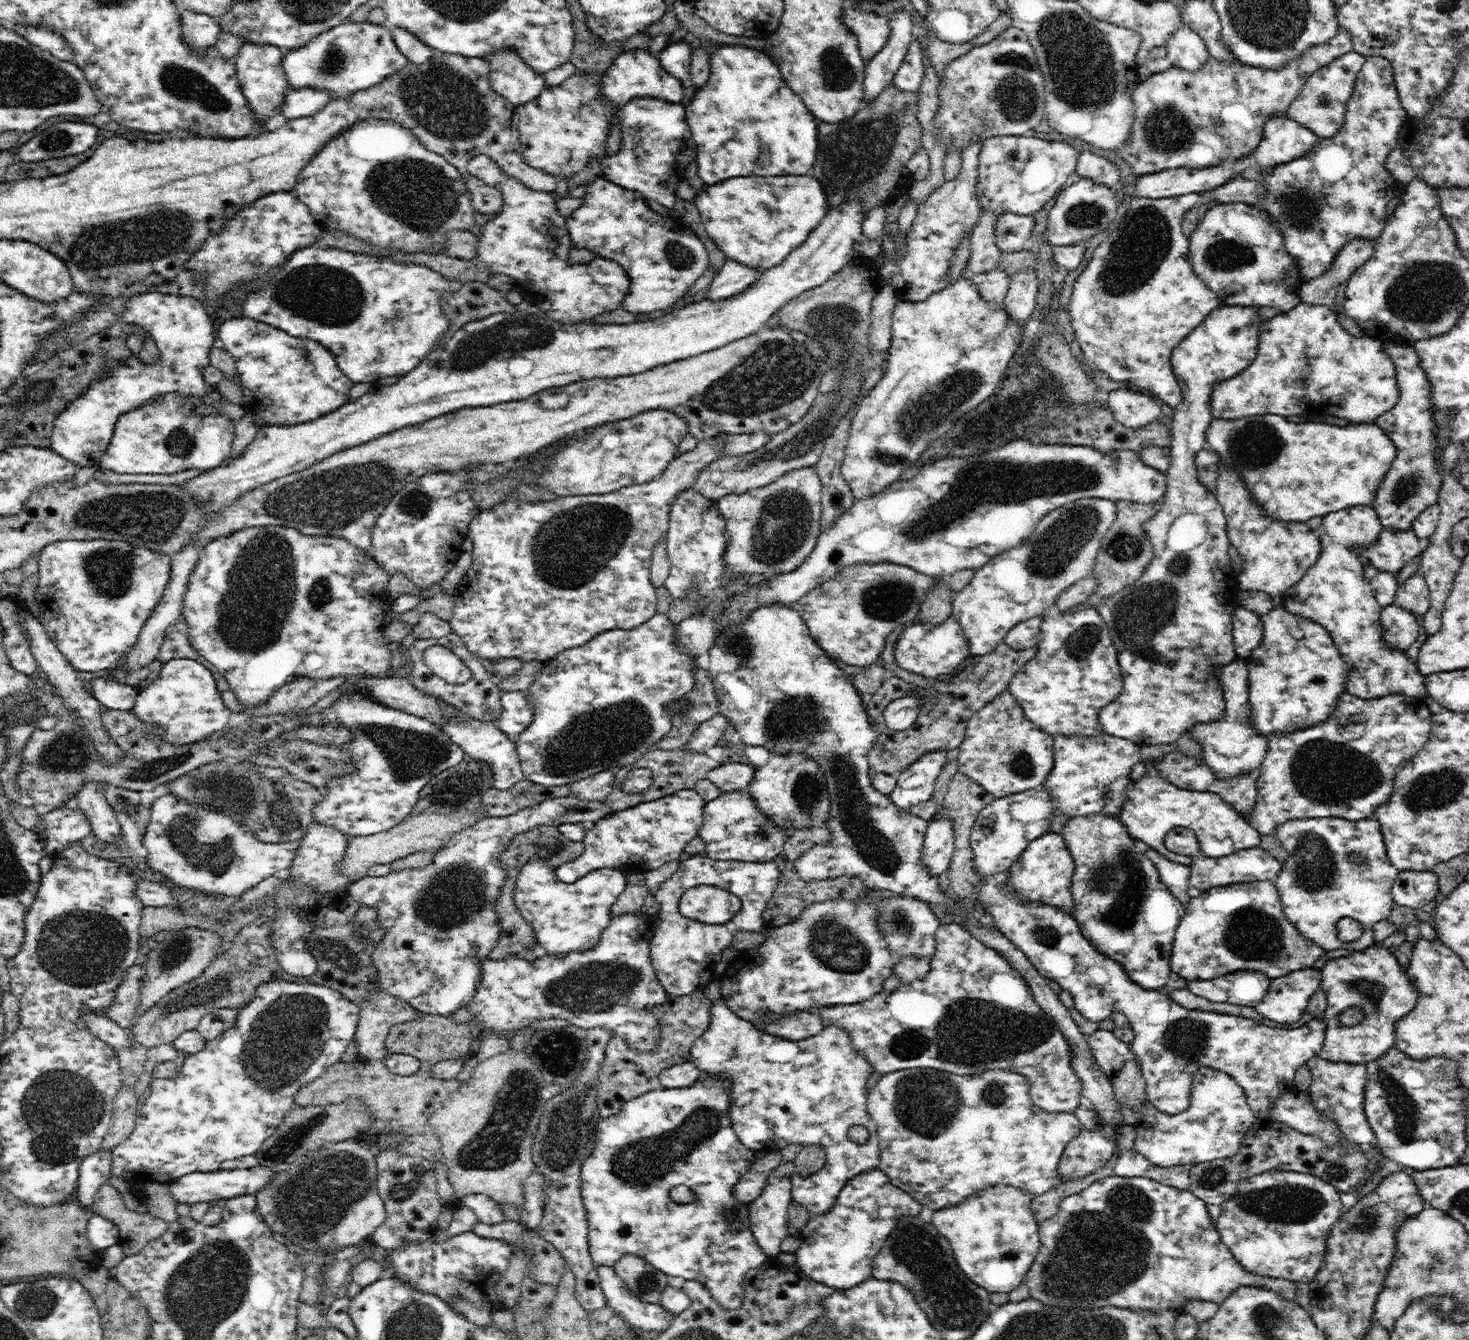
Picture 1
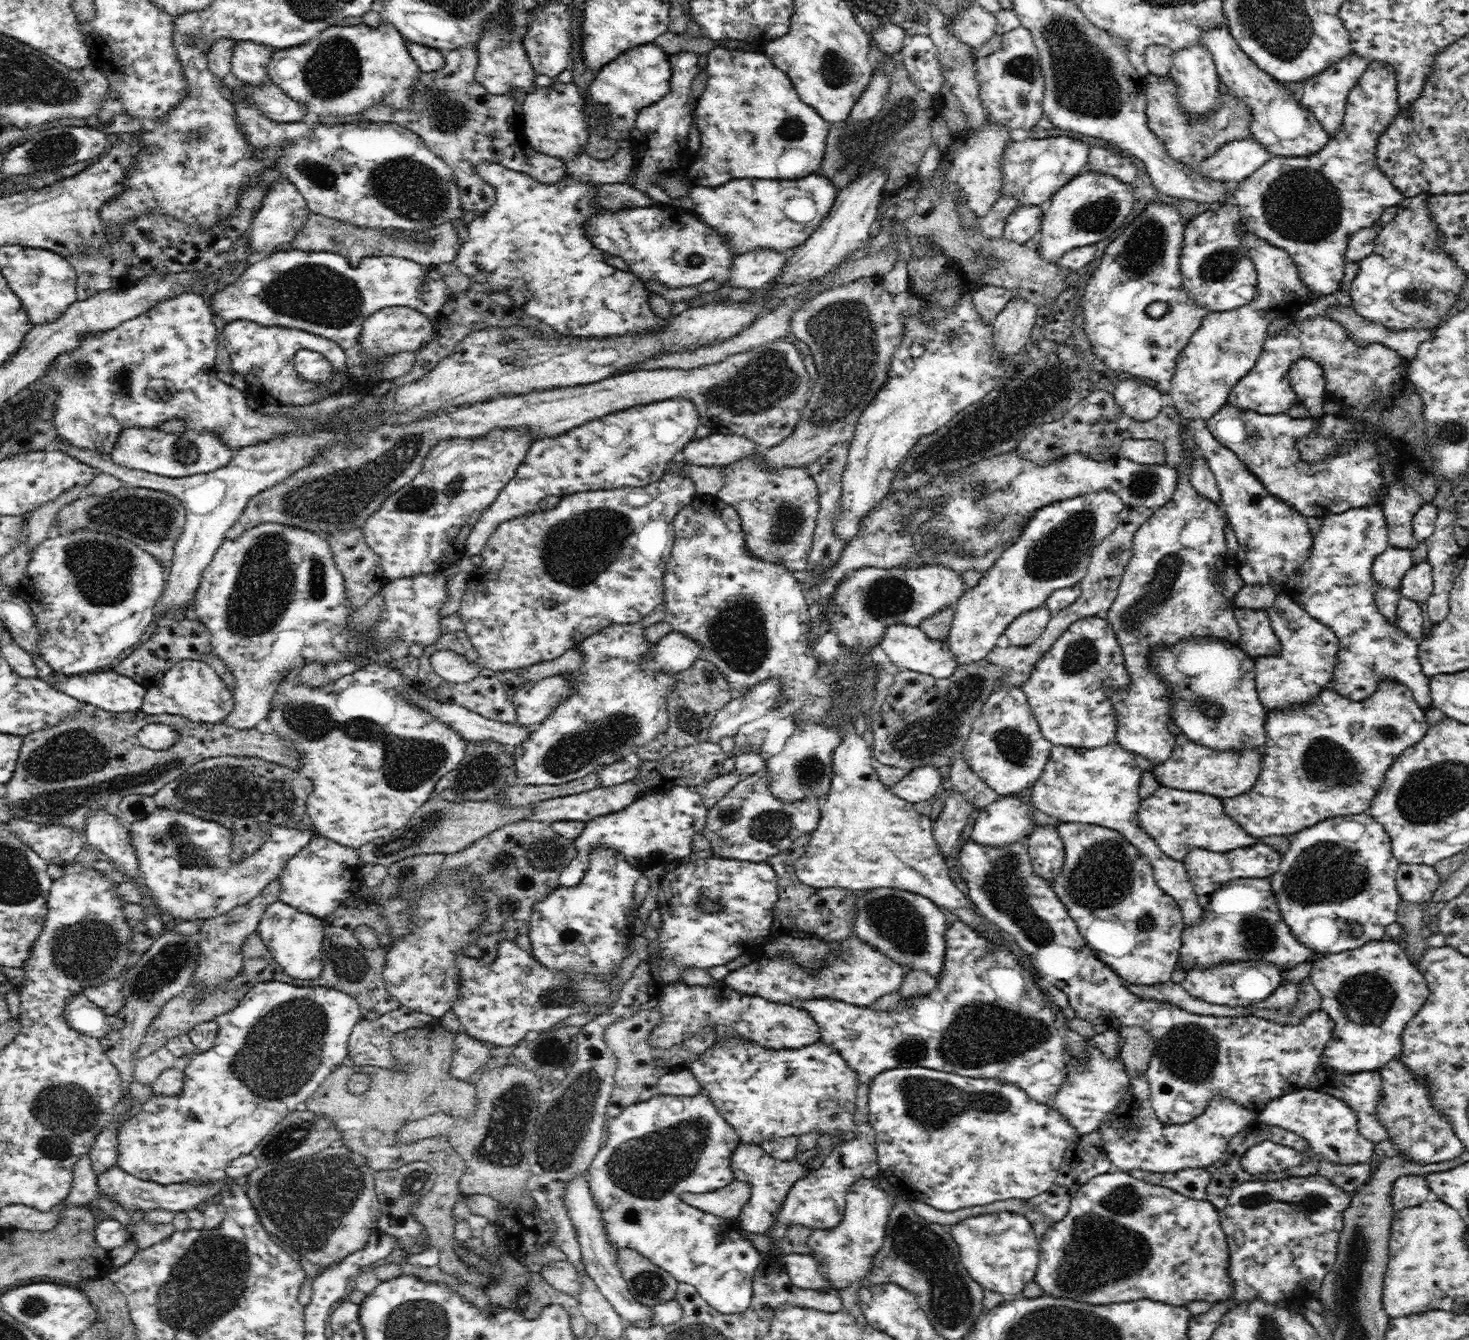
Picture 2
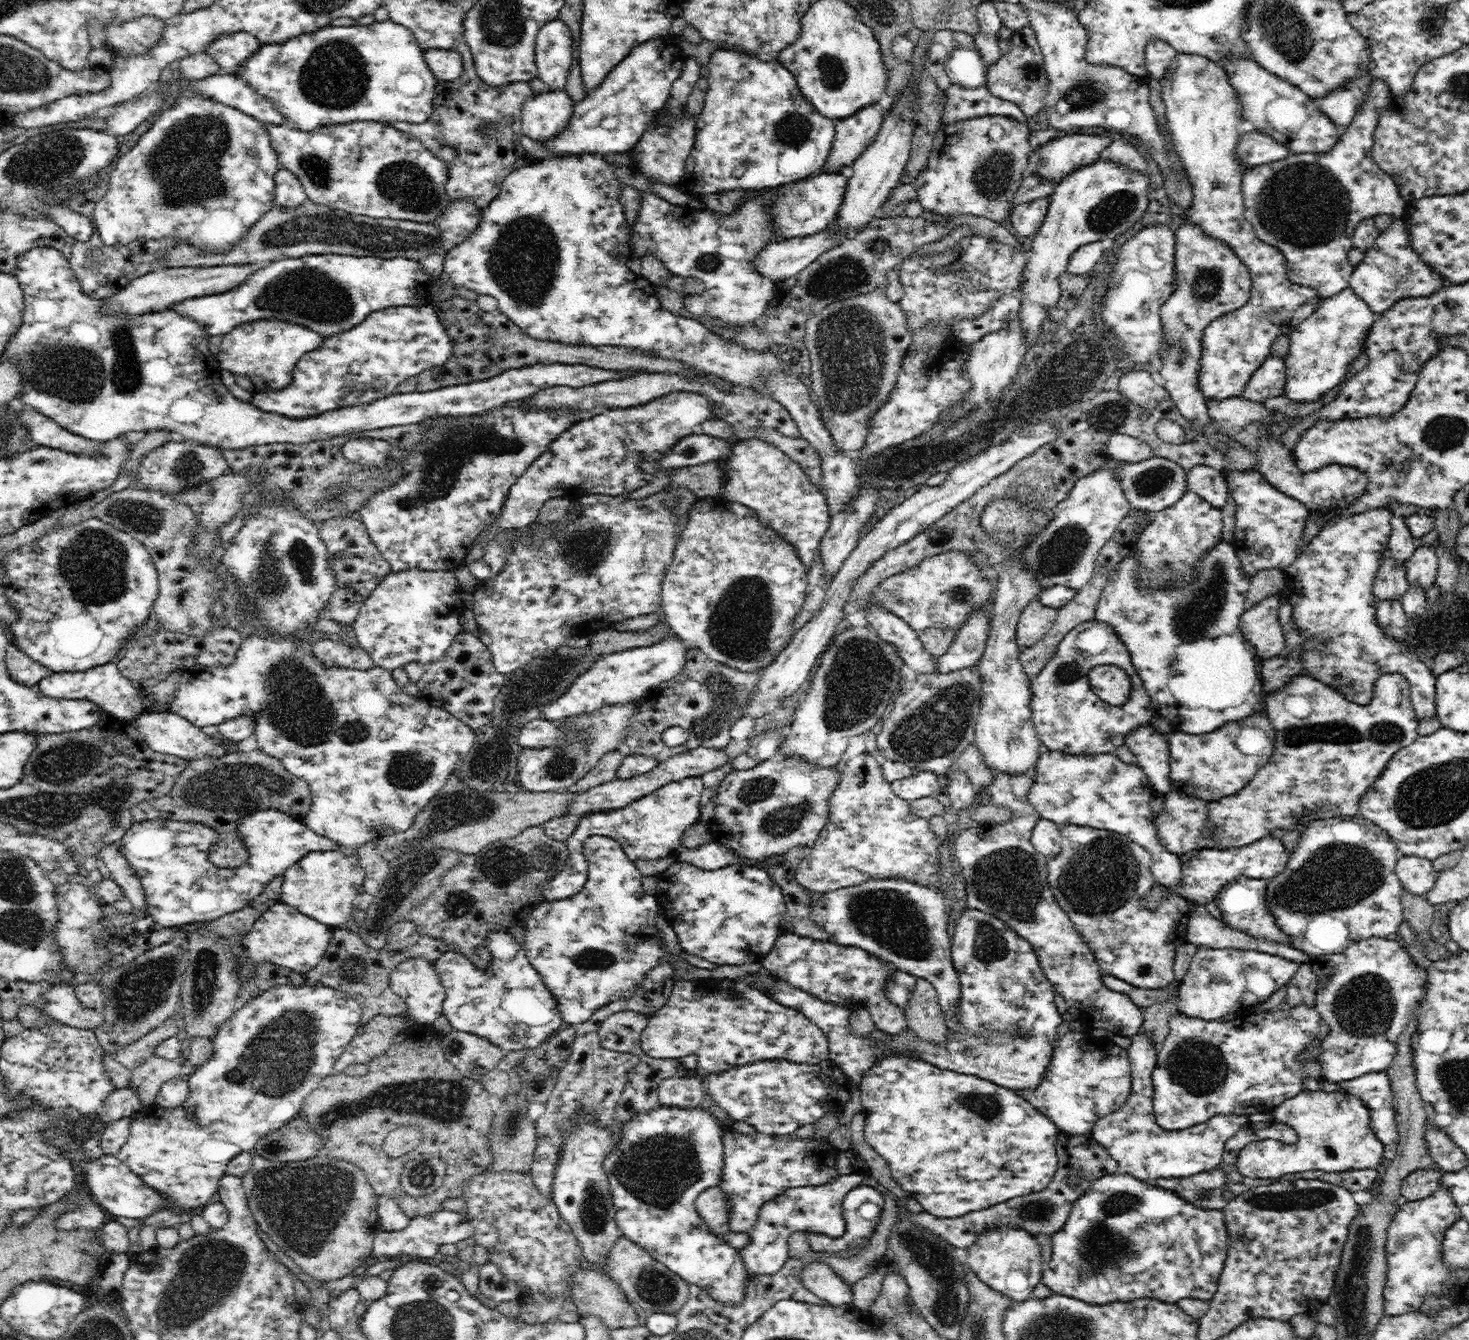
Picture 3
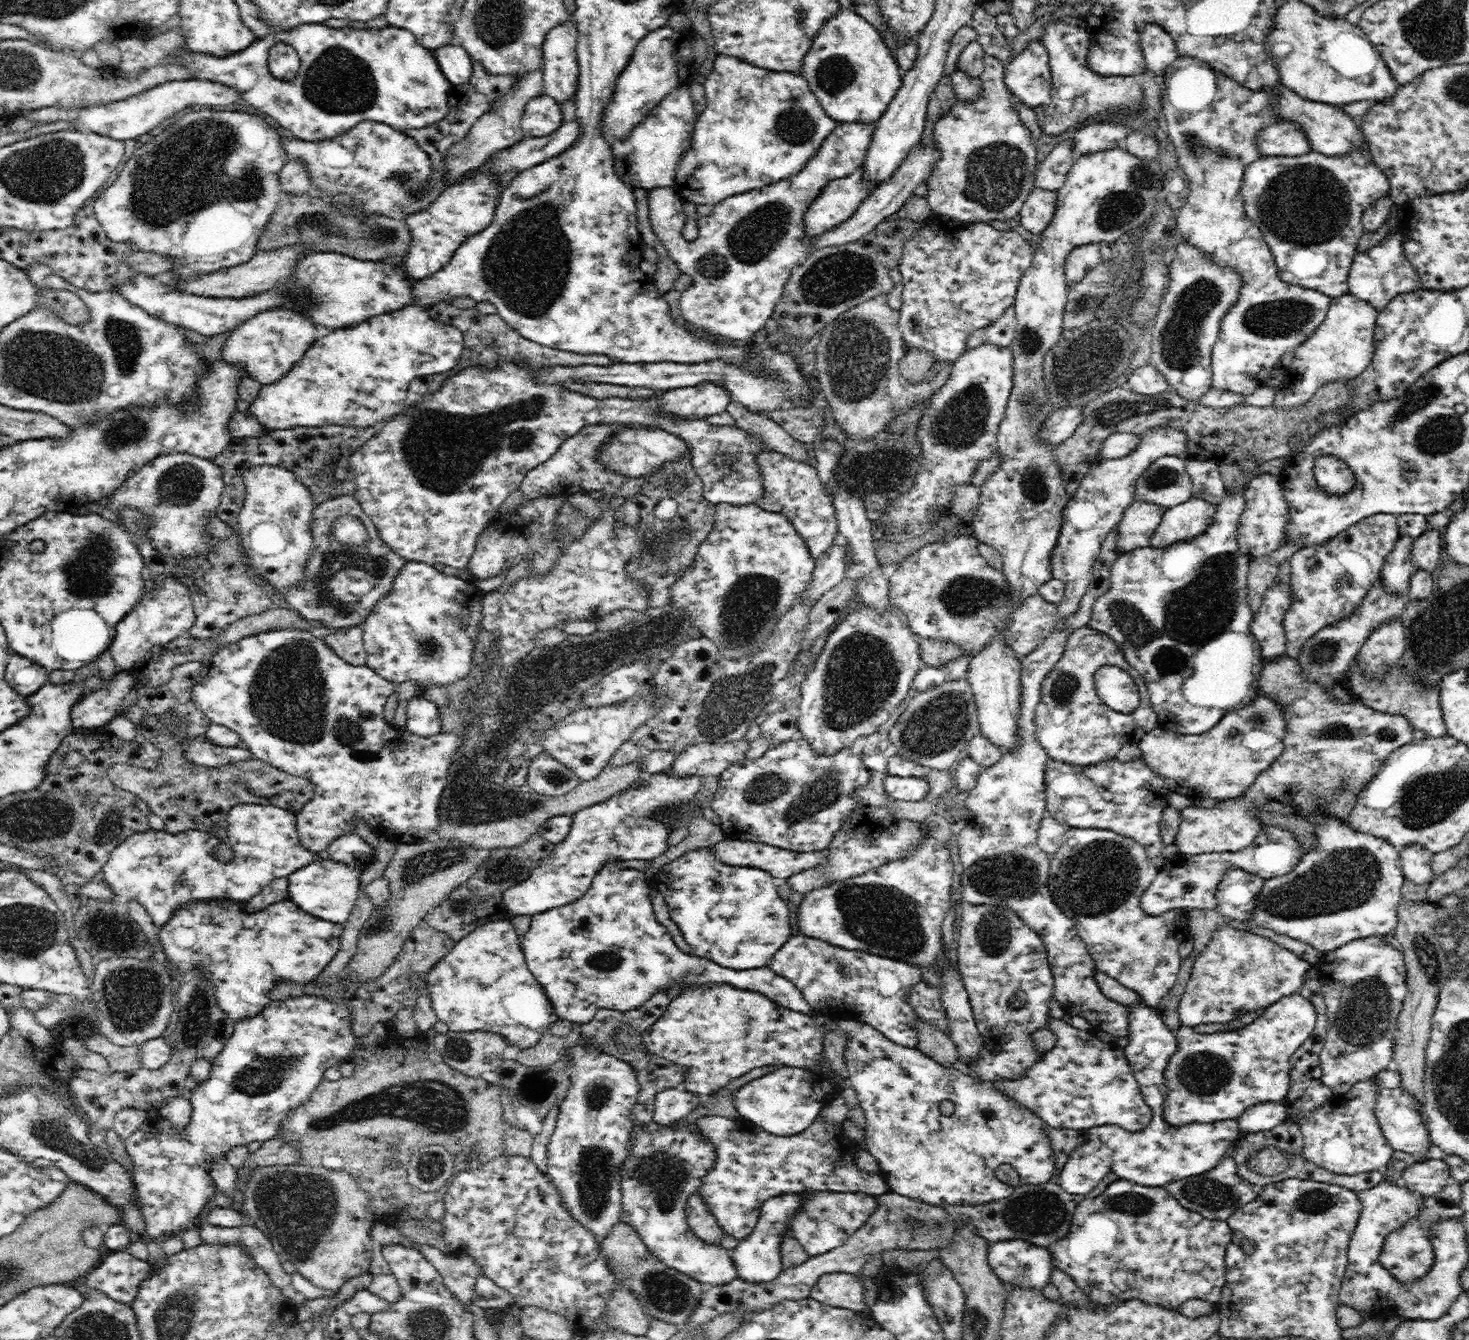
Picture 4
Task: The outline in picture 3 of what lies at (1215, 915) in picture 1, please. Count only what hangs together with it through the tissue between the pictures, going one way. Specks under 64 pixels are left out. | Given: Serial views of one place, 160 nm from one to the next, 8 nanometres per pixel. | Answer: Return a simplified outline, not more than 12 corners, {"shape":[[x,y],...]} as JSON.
{"shape":[[1240,876],[1213,900],[1230,928],[1291,945],[1267,881]]}

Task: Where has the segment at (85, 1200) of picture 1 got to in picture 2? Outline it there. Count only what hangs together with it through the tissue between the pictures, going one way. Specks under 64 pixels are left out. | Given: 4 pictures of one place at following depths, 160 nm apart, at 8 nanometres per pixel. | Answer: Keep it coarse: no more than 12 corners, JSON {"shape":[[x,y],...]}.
{"shape":[[118,1131],[98,1134],[89,1157],[96,1176],[117,1164]]}

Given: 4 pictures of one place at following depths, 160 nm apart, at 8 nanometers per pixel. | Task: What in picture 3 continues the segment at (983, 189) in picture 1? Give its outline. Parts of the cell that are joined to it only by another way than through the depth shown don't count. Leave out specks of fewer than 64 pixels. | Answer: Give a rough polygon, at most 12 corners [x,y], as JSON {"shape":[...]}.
{"shape":[[1071,134],[1042,145],[1036,175],[1054,183],[1100,159],[1113,140]]}

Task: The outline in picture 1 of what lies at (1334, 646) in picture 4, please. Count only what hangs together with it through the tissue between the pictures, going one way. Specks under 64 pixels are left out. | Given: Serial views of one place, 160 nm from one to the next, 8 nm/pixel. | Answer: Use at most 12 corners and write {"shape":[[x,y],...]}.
{"shape":[[1382,528],[1375,544],[1356,548],[1364,565],[1396,575],[1420,554],[1412,528]]}

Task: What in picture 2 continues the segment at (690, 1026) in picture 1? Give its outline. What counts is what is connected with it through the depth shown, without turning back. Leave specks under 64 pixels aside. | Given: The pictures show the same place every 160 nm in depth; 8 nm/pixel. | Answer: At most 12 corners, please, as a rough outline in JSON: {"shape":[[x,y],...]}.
{"shape":[[657,1007],[606,1027],[616,1055],[608,1122],[659,1094],[659,1078],[690,1068],[713,1027],[672,1048],[649,1045]]}

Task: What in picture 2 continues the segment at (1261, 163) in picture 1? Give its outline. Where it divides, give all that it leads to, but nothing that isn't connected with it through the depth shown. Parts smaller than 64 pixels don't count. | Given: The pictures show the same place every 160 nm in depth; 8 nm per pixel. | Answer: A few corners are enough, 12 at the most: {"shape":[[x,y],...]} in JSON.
{"shape":[[1228,25],[1202,34],[1224,88],[1272,156],[1330,139],[1308,107],[1245,54]]}

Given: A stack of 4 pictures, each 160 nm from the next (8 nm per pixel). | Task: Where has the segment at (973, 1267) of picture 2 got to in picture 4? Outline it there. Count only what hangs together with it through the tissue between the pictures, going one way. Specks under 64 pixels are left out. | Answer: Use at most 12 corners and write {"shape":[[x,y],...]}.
{"shape":[[1021,1239],[989,1246],[1004,1286],[1042,1291],[1051,1252]]}

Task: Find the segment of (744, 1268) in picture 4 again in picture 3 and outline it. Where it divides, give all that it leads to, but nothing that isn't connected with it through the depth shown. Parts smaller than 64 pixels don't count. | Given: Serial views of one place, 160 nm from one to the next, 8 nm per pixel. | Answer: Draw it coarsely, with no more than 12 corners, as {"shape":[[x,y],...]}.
{"shape":[[852,1148],[834,1182],[788,1188],[761,1206],[742,1248],[750,1275],[776,1274],[793,1233],[838,1239],[842,1203],[871,1176]]}

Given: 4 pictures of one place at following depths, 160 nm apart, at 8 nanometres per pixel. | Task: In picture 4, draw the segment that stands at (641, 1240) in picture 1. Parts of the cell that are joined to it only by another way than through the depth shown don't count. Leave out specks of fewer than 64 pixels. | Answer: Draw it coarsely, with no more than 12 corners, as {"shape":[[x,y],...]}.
{"shape":[[695,1123],[634,1131],[621,1221],[705,1287],[738,1278],[685,1211],[715,1148]]}

